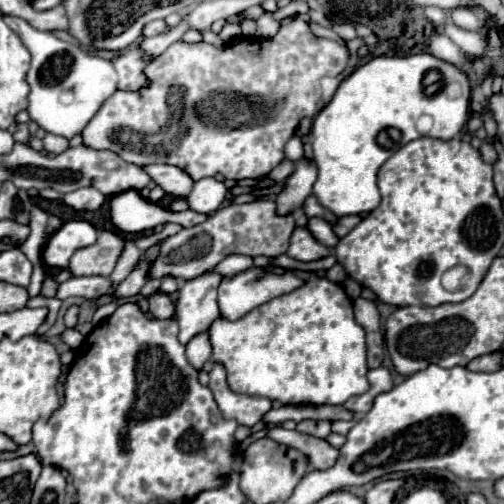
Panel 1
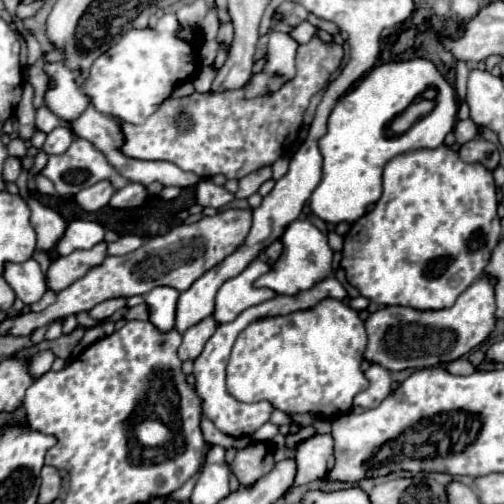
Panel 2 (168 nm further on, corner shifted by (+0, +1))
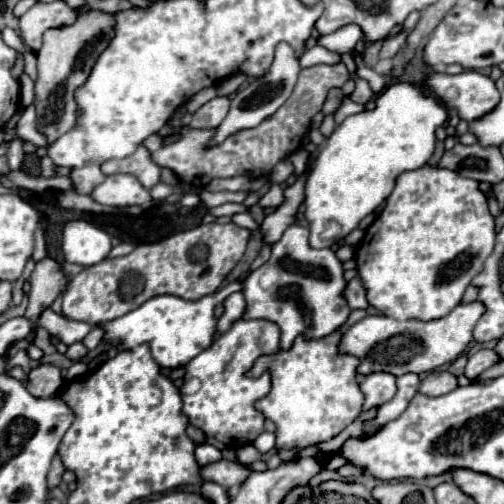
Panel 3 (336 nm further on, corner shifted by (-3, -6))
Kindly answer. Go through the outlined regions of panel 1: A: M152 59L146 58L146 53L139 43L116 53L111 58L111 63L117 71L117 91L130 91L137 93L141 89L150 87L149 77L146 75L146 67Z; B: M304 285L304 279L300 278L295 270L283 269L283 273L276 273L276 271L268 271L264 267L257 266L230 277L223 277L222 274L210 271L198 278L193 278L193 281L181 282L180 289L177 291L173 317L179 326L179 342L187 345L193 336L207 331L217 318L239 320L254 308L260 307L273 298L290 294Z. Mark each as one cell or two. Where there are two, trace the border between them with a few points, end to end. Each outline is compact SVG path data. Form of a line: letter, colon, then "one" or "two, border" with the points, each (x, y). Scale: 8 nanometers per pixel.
A: one
B: two, border (223, 277), (217, 288), (217, 307), (220, 316)

